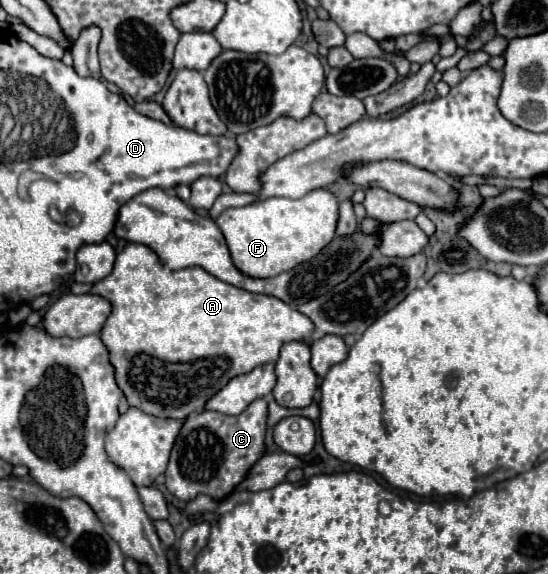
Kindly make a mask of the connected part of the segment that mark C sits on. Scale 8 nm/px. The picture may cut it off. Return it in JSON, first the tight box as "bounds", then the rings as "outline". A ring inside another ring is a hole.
{"bounds":[166,401,268,501],"outline":[[[252,401],[240,415],[230,417],[218,411],[204,411],[190,415],[174,443],[170,463],[166,469],[166,487],[182,501],[190,501],[198,493],[210,493],[216,499],[226,497],[240,479],[244,479],[246,469],[260,459],[264,453],[268,401]]]}

